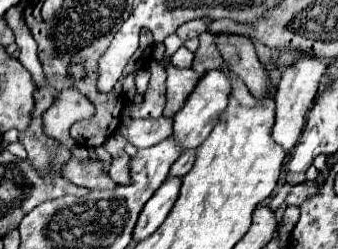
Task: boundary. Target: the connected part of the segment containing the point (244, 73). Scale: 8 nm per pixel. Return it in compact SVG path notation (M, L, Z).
M218 34L216 46L224 58L224 64L246 82L250 92L256 94L258 98L264 96L266 94L266 72L264 72L262 62L258 60L254 42L244 36L236 36L236 34Z

